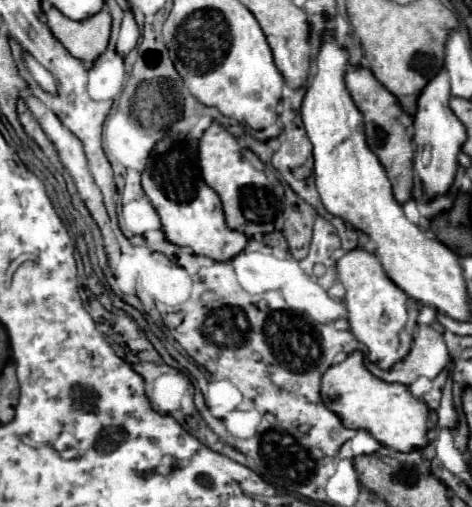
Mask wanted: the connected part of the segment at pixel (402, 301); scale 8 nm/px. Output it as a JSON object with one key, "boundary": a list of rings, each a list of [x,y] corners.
{"boundary":[[[354,248],[350,252],[346,252],[338,264],[336,264],[340,282],[346,288],[346,308],[348,308],[348,320],[350,320],[350,330],[352,334],[368,346],[368,358],[388,370],[392,368],[396,362],[400,362],[408,350],[410,350],[410,342],[412,342],[412,334],[416,328],[416,320],[418,320],[418,308],[416,302],[404,294],[402,290],[398,290],[398,286],[394,286],[394,282],[390,282],[390,278],[386,276],[386,272],[382,270],[378,258],[364,250],[364,248]]]}

